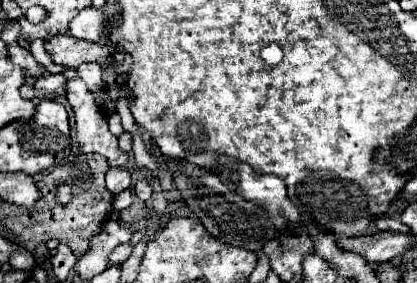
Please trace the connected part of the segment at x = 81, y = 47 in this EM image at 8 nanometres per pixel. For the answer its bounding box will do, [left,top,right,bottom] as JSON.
[45,34,111,68]

